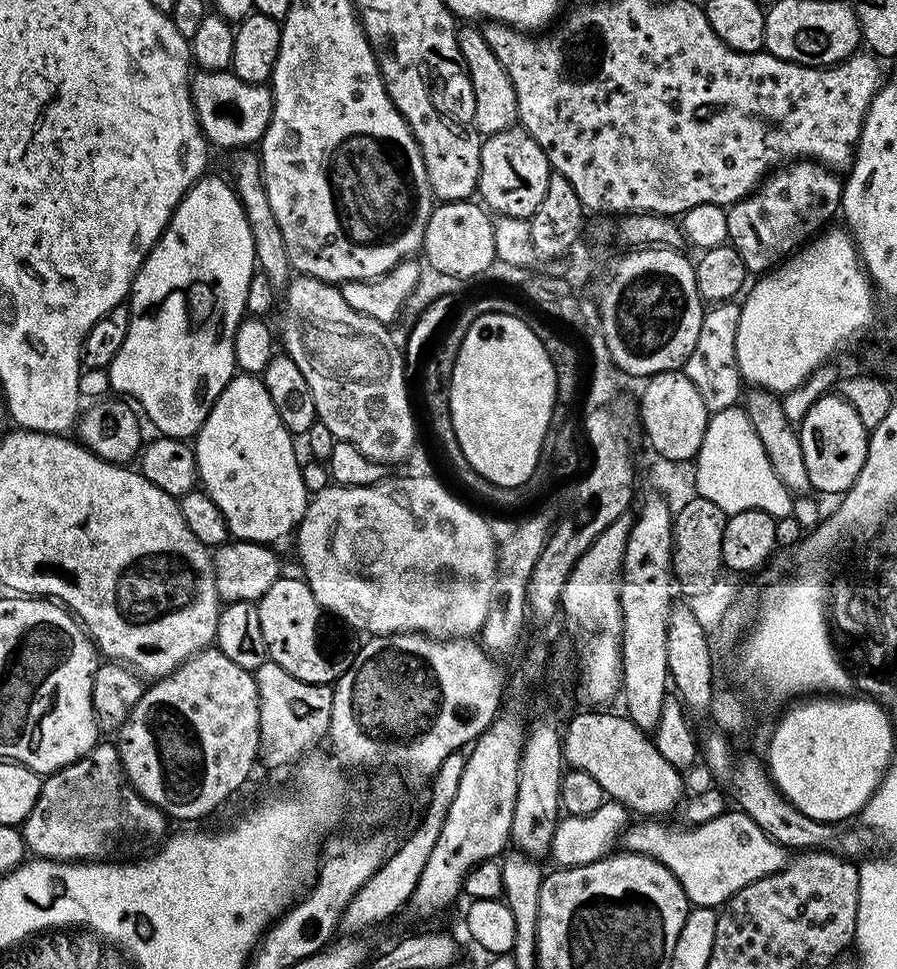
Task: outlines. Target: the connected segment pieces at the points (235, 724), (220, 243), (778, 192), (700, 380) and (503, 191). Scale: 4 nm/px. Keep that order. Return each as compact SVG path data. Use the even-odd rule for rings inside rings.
M209 646L203 652L191 656L186 663L178 666L169 676L161 676L155 682L149 683L144 689L142 698L138 698L138 706L134 706L134 710L130 710L130 718L126 718L126 722L118 730L119 736L120 761L124 767L124 773L128 775L128 780L138 795L154 805L155 808L161 808L164 815L173 821L200 820L203 816L210 815L215 808L222 807L247 782L252 767L254 769L257 767L258 686L256 685L256 677L253 673L242 670L242 666L230 662L230 658L226 658L226 654L222 654L219 648Z
M205 174L200 177L200 181L190 189L182 198L182 202L174 210L166 230L158 238L156 245L148 251L148 257L142 262L138 274L132 283L131 293L126 301L128 313L132 321L130 330L126 330L126 342L122 342L122 350L114 354L114 362L106 369L106 376L112 383L113 393L127 398L129 401L140 403L139 411L157 429L161 436L172 436L176 440L188 440L195 437L201 426L206 422L218 394L226 390L226 386L231 382L233 376L237 375L238 369L234 358L234 334L238 330L240 321L246 316L246 290L250 290L250 282L257 271L256 251L254 250L254 238L250 234L250 222L246 218L244 208L240 205L240 199L236 197L236 189L227 179L219 180L213 174Z
M795 161L769 175L751 196L746 196L738 203L727 207L727 241L731 247L738 250L744 268L749 273L763 274L771 271L777 264L783 263L788 256L806 244L818 231L821 231L835 213L836 215L839 213L843 183L835 176L833 171L827 170L815 161Z
M720 302L709 307L702 318L702 330L698 330L698 342L694 342L694 350L690 350L690 358L682 369L690 382L698 386L698 394L702 394L702 402L706 402L709 413L735 408L742 400L742 381L736 357L739 317L739 303Z
M519 126L489 136L480 145L480 177L476 183L478 196L497 217L522 220L532 217L542 198L546 198L546 186L553 174L546 154L542 154L542 146L538 146L538 142L534 142L534 138L530 138L530 134Z

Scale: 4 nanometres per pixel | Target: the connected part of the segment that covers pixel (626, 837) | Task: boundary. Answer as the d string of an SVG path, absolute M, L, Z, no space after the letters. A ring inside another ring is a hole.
M725 810L710 822L683 827L667 828L664 822L652 818L629 823L622 837L622 848L624 852L649 856L666 866L666 870L678 878L689 905L696 907L697 904L697 909L719 909L735 892L750 886L750 882L779 872L786 863L786 849L774 843L742 811Z

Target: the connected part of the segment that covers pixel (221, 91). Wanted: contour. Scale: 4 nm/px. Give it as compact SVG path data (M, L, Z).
M197 71L191 77L192 101L200 129L209 145L227 150L244 150L259 145L272 117L272 89L267 83L242 82L231 72Z

